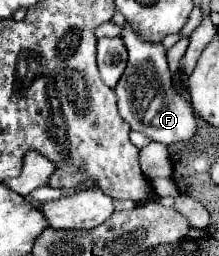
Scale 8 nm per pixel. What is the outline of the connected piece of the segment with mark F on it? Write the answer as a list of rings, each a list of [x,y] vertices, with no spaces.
[[[125,22],[121,38],[129,50],[127,68],[115,88],[121,116],[127,120],[131,130],[143,132],[153,142],[165,146],[175,142],[189,142],[193,136],[197,136],[201,118],[193,112],[189,100],[175,90],[163,44],[141,40],[141,34],[129,22]]]

